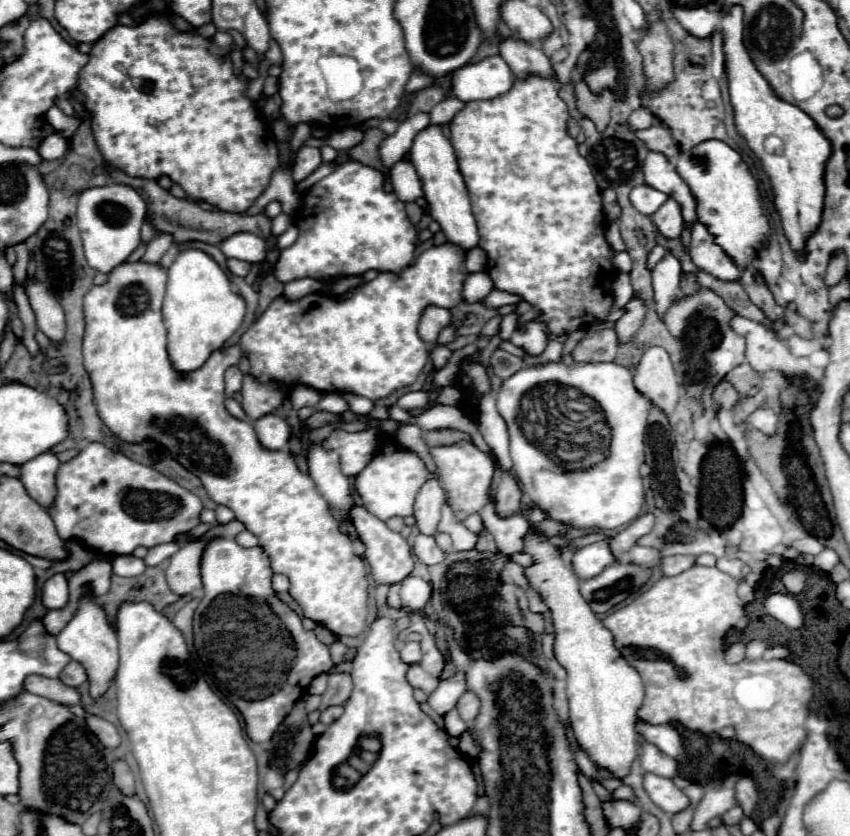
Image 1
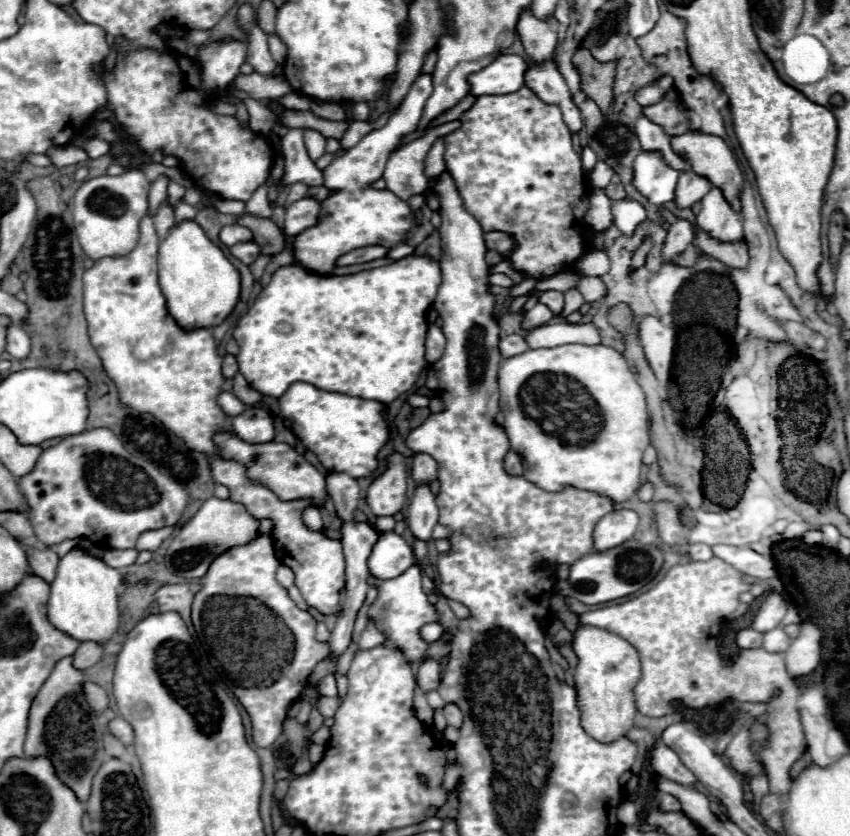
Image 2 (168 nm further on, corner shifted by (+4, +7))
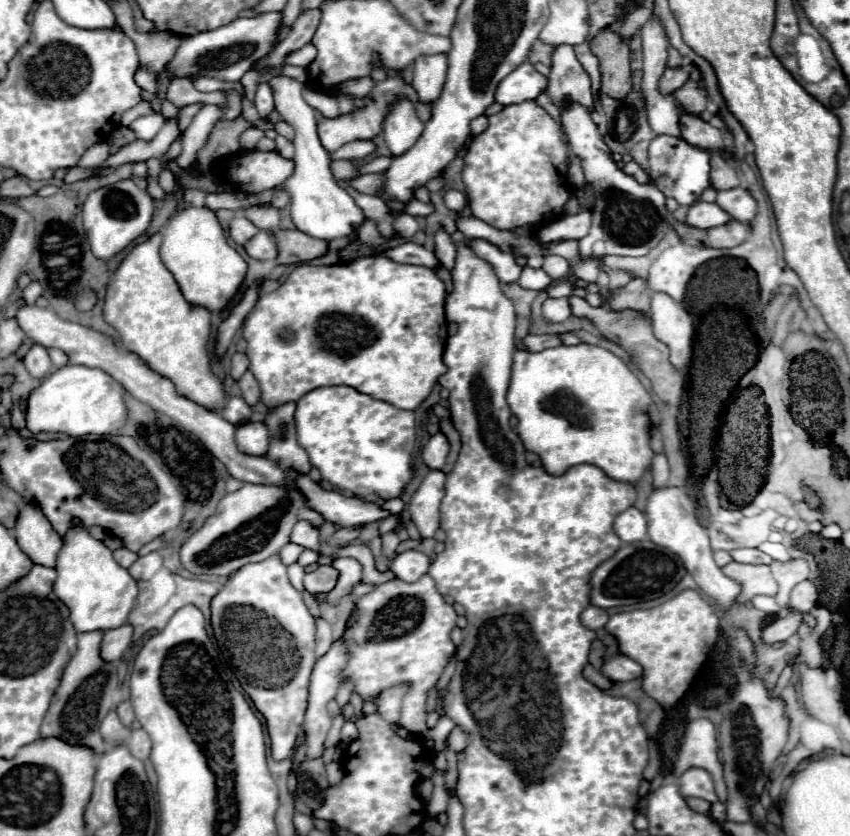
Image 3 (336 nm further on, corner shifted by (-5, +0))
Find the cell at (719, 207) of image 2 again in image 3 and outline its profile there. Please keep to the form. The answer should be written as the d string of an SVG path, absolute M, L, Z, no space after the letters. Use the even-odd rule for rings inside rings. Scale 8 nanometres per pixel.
M735 187L729 191L719 191L717 193L717 205L725 213L729 213L733 221L747 223L747 225L753 223L755 213L757 213L755 199L749 195L749 191L741 189L741 187Z

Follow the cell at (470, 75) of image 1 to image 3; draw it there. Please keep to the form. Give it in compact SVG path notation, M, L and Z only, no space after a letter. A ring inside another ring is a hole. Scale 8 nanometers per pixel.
M525 61L499 83L499 89L495 91L495 101L501 105L523 103L535 99L545 89L547 89L547 77L537 73L535 67Z

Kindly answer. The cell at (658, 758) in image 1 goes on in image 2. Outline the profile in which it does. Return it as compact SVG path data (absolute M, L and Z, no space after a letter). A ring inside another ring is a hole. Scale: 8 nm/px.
M658 742L652 750L652 768L666 780L678 782L682 786L694 786L696 778L694 774L682 764L678 754L670 750L666 744Z

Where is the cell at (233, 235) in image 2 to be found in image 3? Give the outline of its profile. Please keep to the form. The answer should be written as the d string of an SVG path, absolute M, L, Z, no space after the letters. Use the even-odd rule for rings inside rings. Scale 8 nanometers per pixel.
M233 219L231 221L231 239L237 243L237 245L245 245L251 237L255 237L255 233L259 233L259 229L247 221L247 219Z

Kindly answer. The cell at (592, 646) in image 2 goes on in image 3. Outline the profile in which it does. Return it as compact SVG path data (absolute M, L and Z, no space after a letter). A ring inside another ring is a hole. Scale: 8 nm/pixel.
M605 655L603 657L603 667L601 673L611 681L611 683L627 683L637 677L641 677L643 667L633 661L627 655Z

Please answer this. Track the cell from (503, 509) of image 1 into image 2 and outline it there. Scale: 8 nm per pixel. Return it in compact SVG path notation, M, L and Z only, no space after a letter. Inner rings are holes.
M510 450L510 452L506 454L504 468L506 468L506 472L508 472L508 474L520 476L520 474L522 474L522 458L520 458L520 456L518 456L514 450Z

